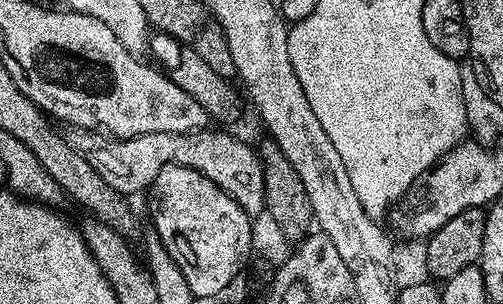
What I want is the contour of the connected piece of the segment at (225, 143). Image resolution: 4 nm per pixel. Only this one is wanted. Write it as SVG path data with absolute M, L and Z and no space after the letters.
M75 130L72 142L76 153L122 195L134 197L137 191L145 192L156 181L156 173L164 165L175 163L191 167L208 177L220 189L237 201L251 217L261 216L266 209L266 186L264 185L264 164L258 159L257 150L249 147L242 139L229 135L229 130L192 131L188 135L176 133L144 133L131 139L116 139L97 131Z

